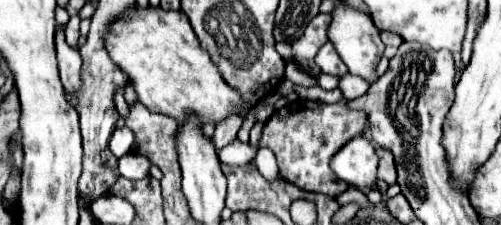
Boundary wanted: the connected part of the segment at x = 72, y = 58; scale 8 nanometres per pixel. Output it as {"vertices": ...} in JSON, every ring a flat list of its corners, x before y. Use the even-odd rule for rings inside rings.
{"vertices":[[56,27,56,51,60,61,60,79,66,91,74,91,80,87,80,67,82,59,78,49,72,49,64,39,64,29]]}

